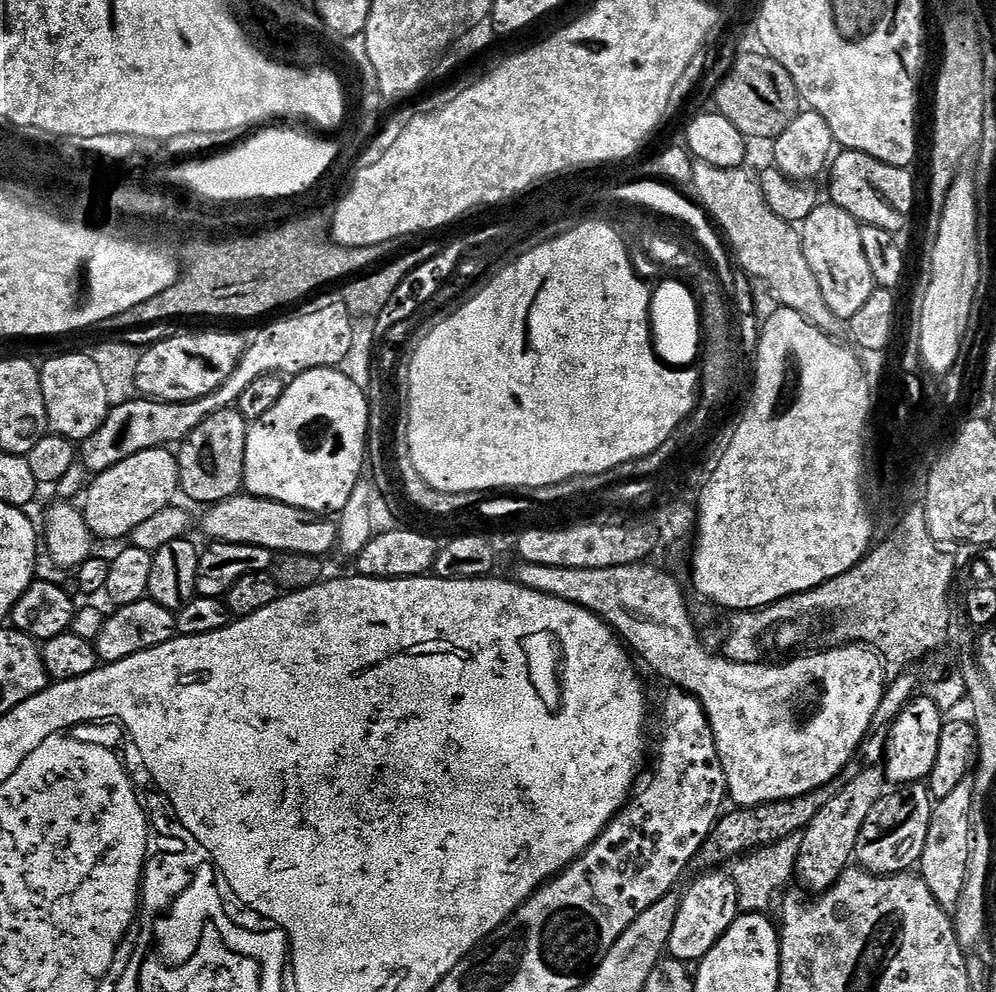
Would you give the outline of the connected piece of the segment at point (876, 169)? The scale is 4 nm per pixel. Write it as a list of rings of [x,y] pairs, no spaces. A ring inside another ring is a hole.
[[[841,151],[831,161],[832,181],[828,184],[831,203],[837,204],[846,214],[850,214],[861,225],[881,227],[888,232],[896,232],[909,226],[912,207],[916,204],[916,184],[912,181],[912,172],[906,168],[890,166],[870,158],[870,154]]]

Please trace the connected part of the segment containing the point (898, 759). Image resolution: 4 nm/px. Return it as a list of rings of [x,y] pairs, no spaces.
[[[917,695],[908,701],[906,707],[888,730],[888,740],[884,743],[882,772],[887,783],[892,786],[919,784],[927,781],[938,757],[939,738],[942,735],[945,713],[932,701],[931,695]]]

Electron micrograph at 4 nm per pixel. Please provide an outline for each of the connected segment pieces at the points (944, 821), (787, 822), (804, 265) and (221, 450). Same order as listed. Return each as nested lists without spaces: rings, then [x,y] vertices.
[[[967,776],[956,784],[950,794],[933,805],[926,843],[918,863],[921,880],[926,882],[935,901],[949,914],[954,912],[962,888],[967,886],[969,812],[975,799],[975,780]]]
[[[825,786],[816,789],[815,792],[807,792],[805,796],[798,798],[760,804],[757,808],[737,807],[732,810],[736,812],[730,813],[729,816],[728,813],[721,815],[715,826],[712,827],[712,833],[700,848],[699,863],[704,863],[705,869],[712,870],[717,866],[724,866],[724,863],[727,865],[758,848],[765,848],[766,845],[778,842],[782,838],[790,838],[802,833],[805,828],[810,826],[814,816],[830,802],[833,793],[831,787]]]
[[[696,162],[690,188],[696,191],[695,199],[722,233],[735,263],[739,267],[741,264],[749,277],[762,278],[779,307],[802,314],[802,318],[830,337],[843,337],[846,321],[838,318],[838,314],[826,306],[826,298],[822,298],[822,286],[818,286],[814,270],[810,270],[810,262],[806,262],[799,231],[793,225],[782,222],[782,218],[778,218],[778,214],[766,206],[759,179],[748,171],[747,167],[719,168]]]
[[[237,407],[216,411],[179,445],[179,486],[182,496],[203,506],[239,495],[244,485],[245,442],[249,423]]]

